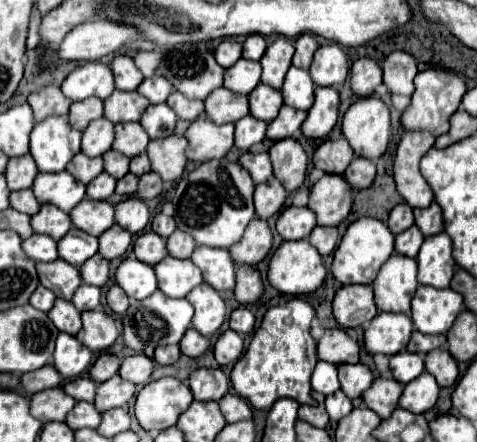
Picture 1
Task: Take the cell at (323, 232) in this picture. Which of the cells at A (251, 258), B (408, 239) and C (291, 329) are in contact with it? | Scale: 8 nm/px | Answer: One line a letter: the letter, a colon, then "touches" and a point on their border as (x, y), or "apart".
A: apart
B: apart
C: apart

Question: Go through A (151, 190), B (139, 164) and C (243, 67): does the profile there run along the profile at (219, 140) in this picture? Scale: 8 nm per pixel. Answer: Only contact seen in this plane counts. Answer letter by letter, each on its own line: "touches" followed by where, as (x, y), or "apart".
A: apart
B: apart
C: apart

